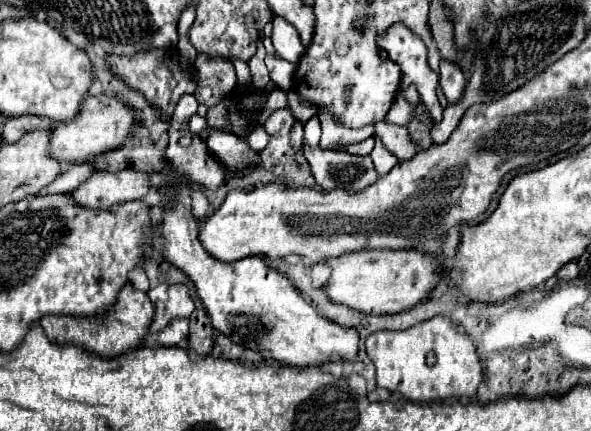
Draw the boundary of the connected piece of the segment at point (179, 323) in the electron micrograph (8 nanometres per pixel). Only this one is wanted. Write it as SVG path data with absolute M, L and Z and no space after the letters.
M178 318L172 320L164 330L160 330L158 342L162 346L176 346L182 340L186 340L186 336L188 336L188 318Z

